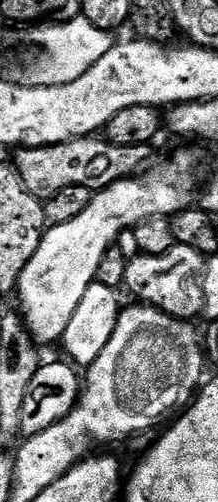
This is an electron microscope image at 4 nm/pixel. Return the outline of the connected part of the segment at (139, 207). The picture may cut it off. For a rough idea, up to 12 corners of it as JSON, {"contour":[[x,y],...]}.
{"contour":[[199,159],[98,188],[48,226],[17,288],[36,343],[58,344],[122,231],[190,208]]}

